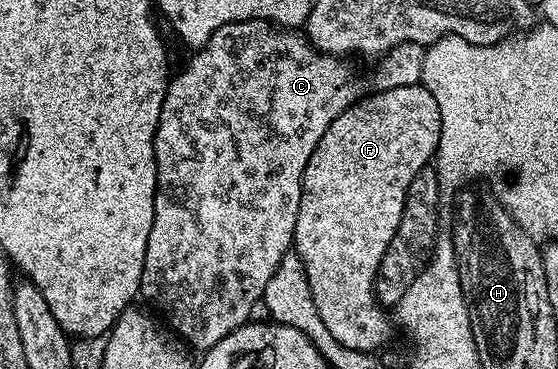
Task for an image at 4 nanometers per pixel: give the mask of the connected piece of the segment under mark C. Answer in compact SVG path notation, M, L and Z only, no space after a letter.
M251 19L241 23L222 25L206 41L206 45L195 52L196 55L180 72L168 80L166 97L162 101L162 113L158 117L154 137L154 157L156 158L156 192L154 193L154 225L150 225L150 237L146 241L146 257L142 269L140 295L148 298L164 314L163 322L189 348L197 347L200 353L209 351L222 337L234 333L234 329L249 322L250 308L254 301L263 299L266 284L274 277L274 269L284 255L293 250L296 238L298 209L304 192L304 175L308 162L322 141L322 133L336 120L347 107L361 98L362 90L356 84L352 71L343 58L326 55L316 50L303 34L285 29L266 19Z

